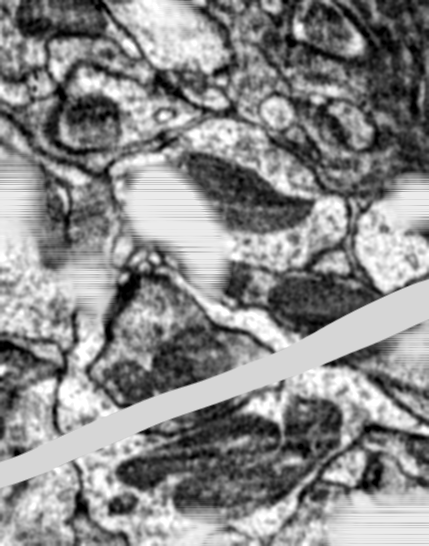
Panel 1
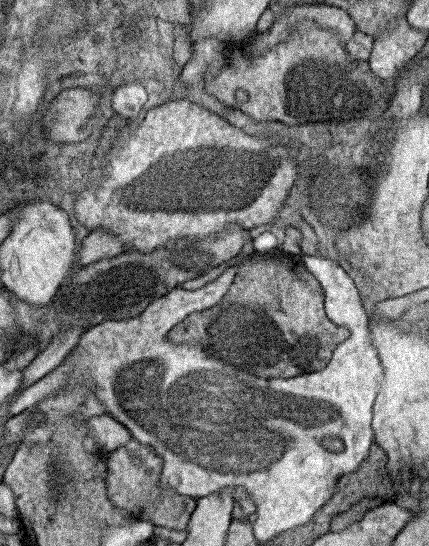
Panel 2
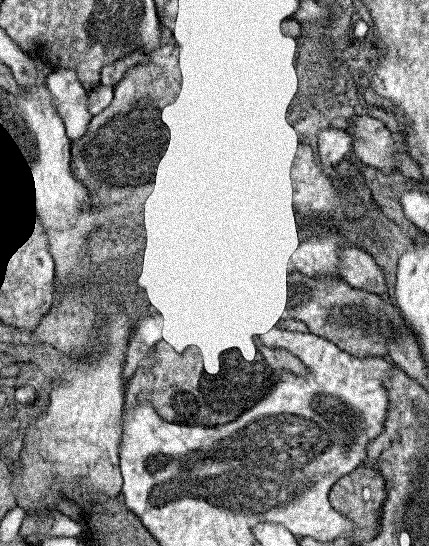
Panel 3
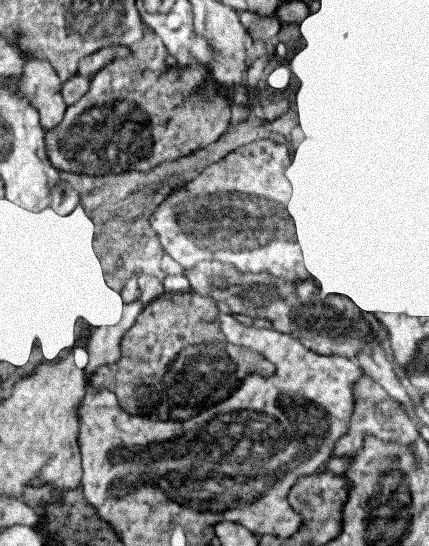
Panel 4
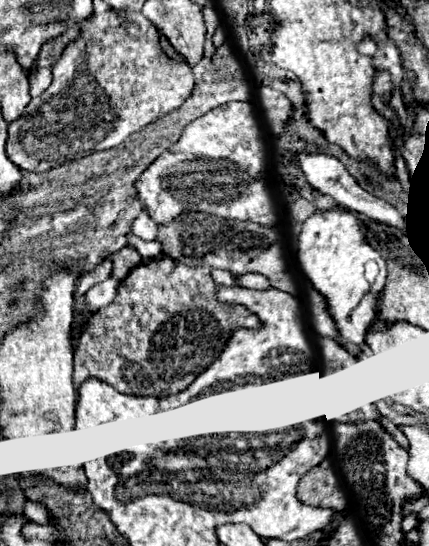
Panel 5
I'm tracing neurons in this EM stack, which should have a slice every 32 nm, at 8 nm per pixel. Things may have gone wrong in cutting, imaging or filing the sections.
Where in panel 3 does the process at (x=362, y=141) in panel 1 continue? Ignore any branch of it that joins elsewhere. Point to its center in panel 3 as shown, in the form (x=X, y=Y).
(x=373, y=143)

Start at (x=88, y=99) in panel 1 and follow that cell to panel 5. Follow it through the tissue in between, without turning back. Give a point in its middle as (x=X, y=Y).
(x=117, y=77)

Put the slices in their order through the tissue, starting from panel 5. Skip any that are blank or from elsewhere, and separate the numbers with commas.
5, 3, 4, 2, 1

